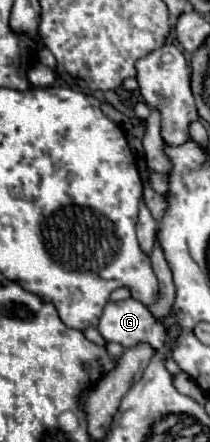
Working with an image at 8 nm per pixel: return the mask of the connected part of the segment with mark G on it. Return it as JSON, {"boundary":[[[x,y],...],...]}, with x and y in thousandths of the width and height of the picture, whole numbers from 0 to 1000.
{"boundary":[[[648,676],[533,686],[514,681],[467,731],[467,749],[505,771],[552,771],[590,790],[705,776],[724,790],[781,781],[790,740],[781,722],[724,713],[724,704]]]}

